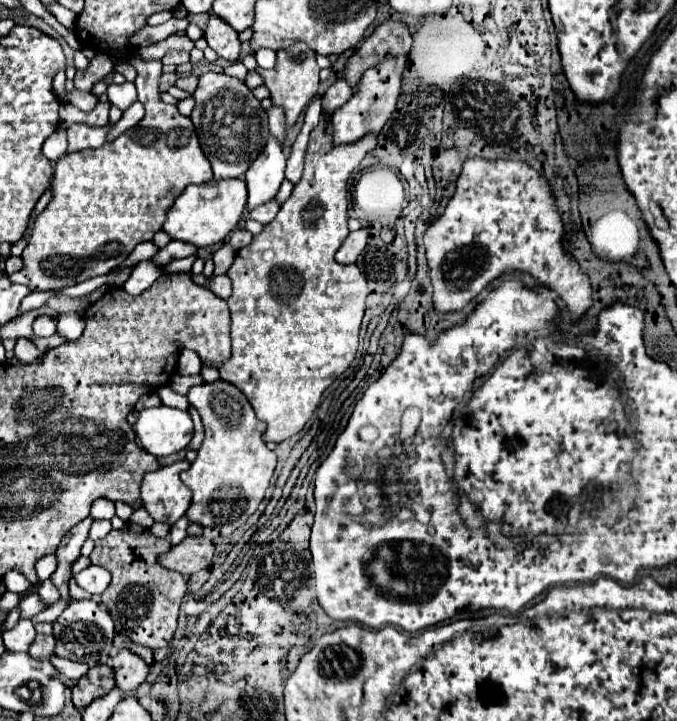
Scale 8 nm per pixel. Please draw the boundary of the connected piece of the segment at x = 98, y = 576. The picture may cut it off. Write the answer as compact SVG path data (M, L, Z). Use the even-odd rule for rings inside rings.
M89 565L87 569L83 569L77 577L75 577L77 585L83 587L85 591L93 593L93 595L101 595L109 581L111 581L111 573L105 569L105 567L99 567L99 565Z

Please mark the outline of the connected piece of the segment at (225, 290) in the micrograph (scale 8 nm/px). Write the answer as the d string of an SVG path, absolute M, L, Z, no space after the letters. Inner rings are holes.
M217 275L217 277L211 277L207 287L221 299L227 299L229 293L231 293L231 281L227 275Z

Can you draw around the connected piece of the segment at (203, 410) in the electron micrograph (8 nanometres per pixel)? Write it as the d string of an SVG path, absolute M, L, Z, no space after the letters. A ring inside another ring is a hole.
M219 379L213 385L191 387L189 393L187 393L187 399L201 413L201 419L203 419L203 425L205 425L205 439L203 439L201 449L197 451L197 459L191 463L191 467L185 473L181 473L181 481L193 491L193 501L189 505L185 517L191 523L199 523L201 527L219 529L219 535L229 537L237 527L241 527L257 511L259 503L265 497L269 481L273 477L277 457L265 445L265 441L261 437L267 425L257 419L255 411L251 409L251 403L247 401L247 397L237 387Z

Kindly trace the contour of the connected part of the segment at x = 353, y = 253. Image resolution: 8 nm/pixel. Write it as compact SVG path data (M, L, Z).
M361 227L357 231L351 231L347 235L347 239L343 241L343 245L339 247L339 251L335 253L335 259L339 263L343 263L343 265L355 263L357 257L359 257L359 253L365 249L365 245L367 245L367 229Z

